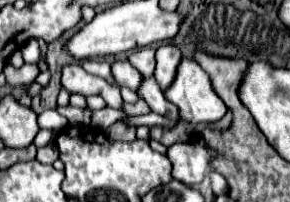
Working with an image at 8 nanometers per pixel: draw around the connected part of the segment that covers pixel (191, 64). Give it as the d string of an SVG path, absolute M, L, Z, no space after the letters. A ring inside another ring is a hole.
M182 59L176 79L164 95L178 105L180 117L190 123L212 123L226 113L226 105L212 89L210 77L192 59Z

